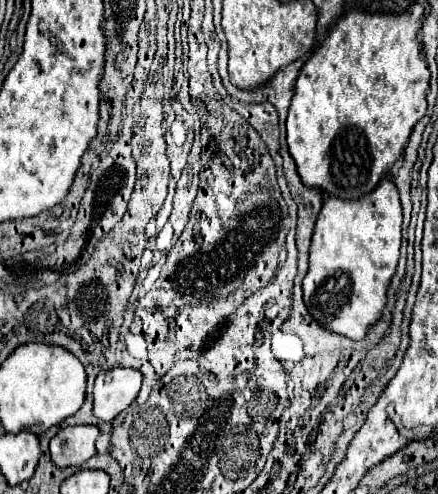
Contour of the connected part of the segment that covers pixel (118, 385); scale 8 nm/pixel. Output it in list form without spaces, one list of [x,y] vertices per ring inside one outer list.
[[[134,368],[100,372],[94,384],[94,416],[104,422],[112,422],[136,400],[140,386],[142,374]]]

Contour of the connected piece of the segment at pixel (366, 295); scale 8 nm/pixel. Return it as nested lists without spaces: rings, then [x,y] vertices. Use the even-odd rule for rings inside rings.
[[[382,178],[374,192],[358,200],[338,200],[330,196],[314,226],[314,236],[310,244],[310,268],[304,276],[304,302],[312,316],[328,330],[342,334],[352,340],[362,340],[368,326],[372,326],[386,304],[388,282],[396,272],[400,256],[400,224],[402,206],[398,198],[398,188],[390,178]]]

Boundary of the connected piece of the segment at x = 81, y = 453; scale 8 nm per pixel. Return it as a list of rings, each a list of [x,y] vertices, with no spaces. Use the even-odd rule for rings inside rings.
[[[68,426],[60,430],[50,440],[50,454],[52,462],[58,468],[66,466],[80,466],[82,462],[90,460],[96,454],[94,442],[98,438],[96,426]]]

